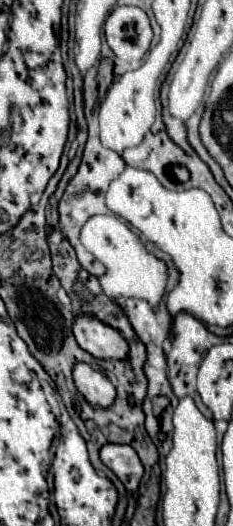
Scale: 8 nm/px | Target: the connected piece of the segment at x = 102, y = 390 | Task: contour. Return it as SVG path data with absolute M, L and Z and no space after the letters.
M77 362L73 368L73 380L77 390L89 400L89 404L109 406L115 400L115 386L113 382L99 370L89 364Z

